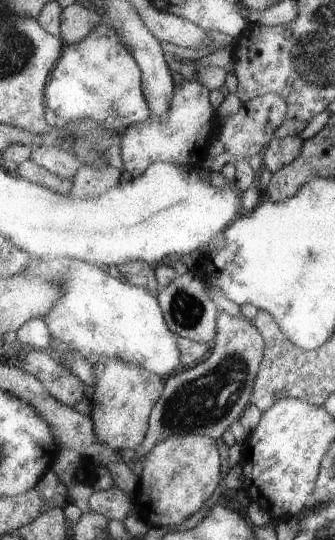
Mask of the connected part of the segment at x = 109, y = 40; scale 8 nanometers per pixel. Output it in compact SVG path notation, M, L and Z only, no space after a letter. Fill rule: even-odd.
M100 24L83 41L65 46L63 55L51 72L46 85L48 107L62 119L61 124L91 118L98 121L104 128L123 131L135 122L144 122L152 116L142 86L142 69L135 56L118 38L117 31L109 25Z

